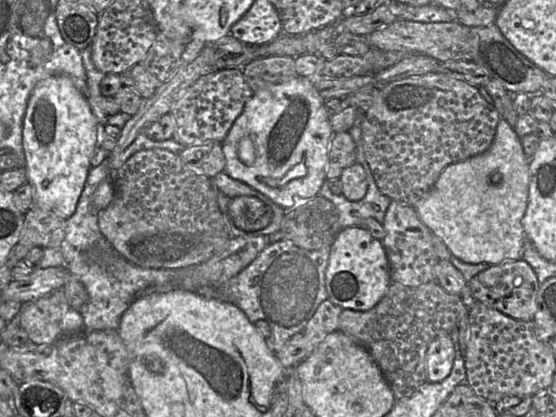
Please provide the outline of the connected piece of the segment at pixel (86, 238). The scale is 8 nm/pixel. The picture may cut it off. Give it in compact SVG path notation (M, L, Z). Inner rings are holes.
M142 132L136 137L133 143L120 154L108 154L101 164L90 169L76 210L73 215L66 220L66 234L61 245L54 248L43 249L43 256L35 265L36 268L64 267L84 285L88 294L88 301L81 307L79 312L83 317L85 330L117 331L123 313L133 300L140 296L140 293L144 289L151 286L151 282L153 282L153 284L168 284L171 280L179 278L179 270L141 268L129 263L112 249L99 230L97 218L98 211L93 203L94 191L101 181L107 178L113 181L113 173L117 172L120 167L138 151L159 148L179 154L184 147L185 146L173 138L164 141L155 141ZM97 247L106 252L105 255L102 255L101 261L97 261L92 257L92 253Z

